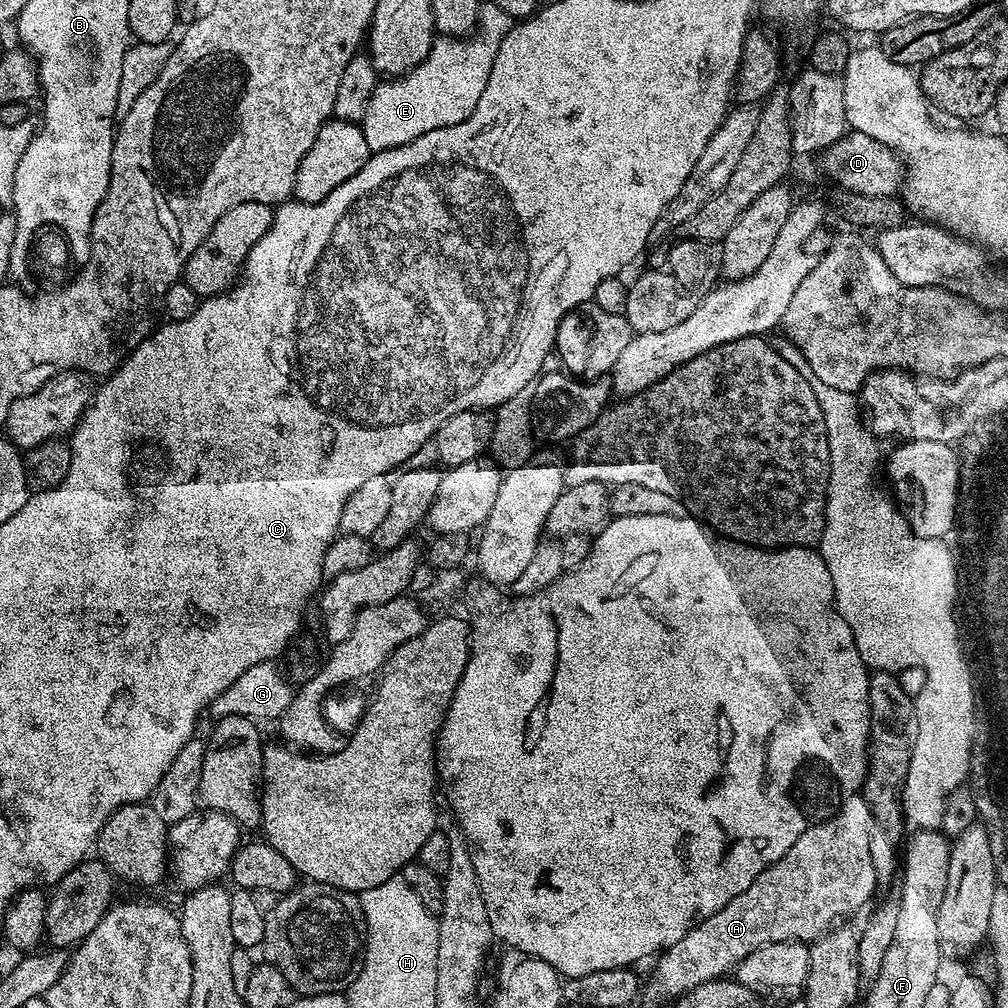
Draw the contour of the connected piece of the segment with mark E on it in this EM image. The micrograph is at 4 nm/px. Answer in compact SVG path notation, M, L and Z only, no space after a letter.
M485 3L478 31L471 38L436 38L428 57L416 68L378 83L362 121L369 153L409 144L422 134L430 134L430 130L470 118L486 90L500 39L507 36L509 27L509 16L492 3Z

